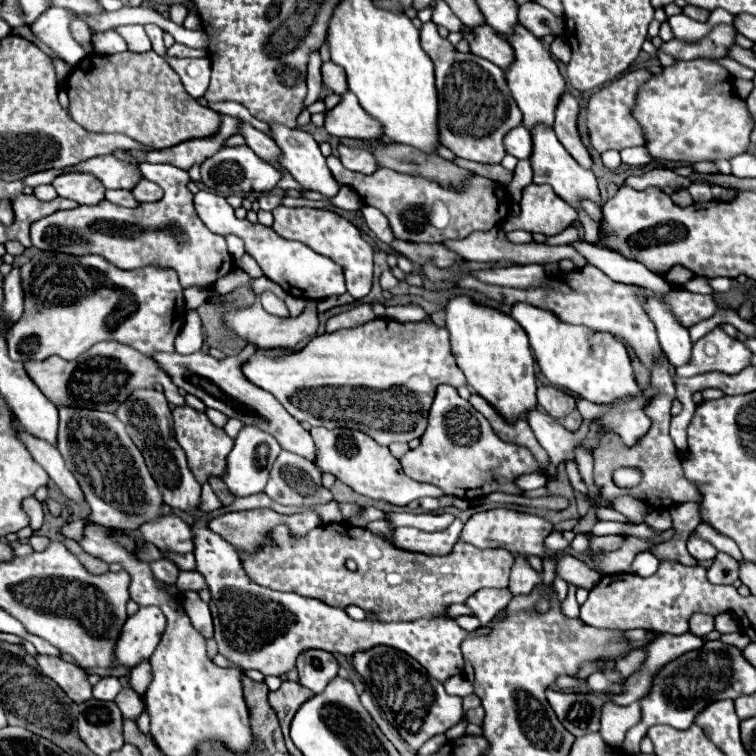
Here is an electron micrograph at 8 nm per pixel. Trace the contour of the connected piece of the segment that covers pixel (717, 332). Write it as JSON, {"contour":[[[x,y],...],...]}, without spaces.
{"contour":[[[714,328],[692,346],[692,360],[678,366],[676,374],[686,378],[706,372],[738,374],[750,364],[750,356],[752,352],[742,342],[726,336],[720,328]]]}

